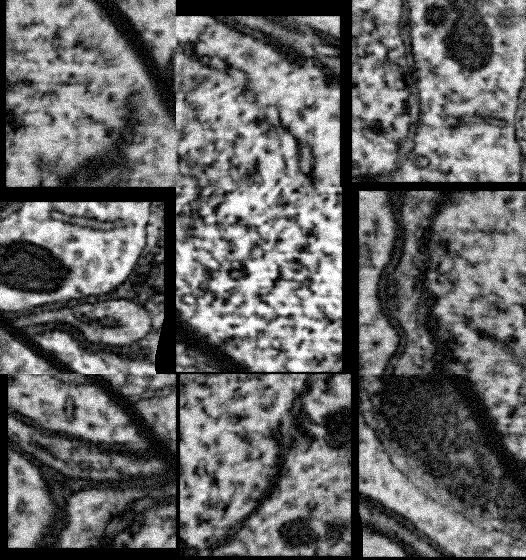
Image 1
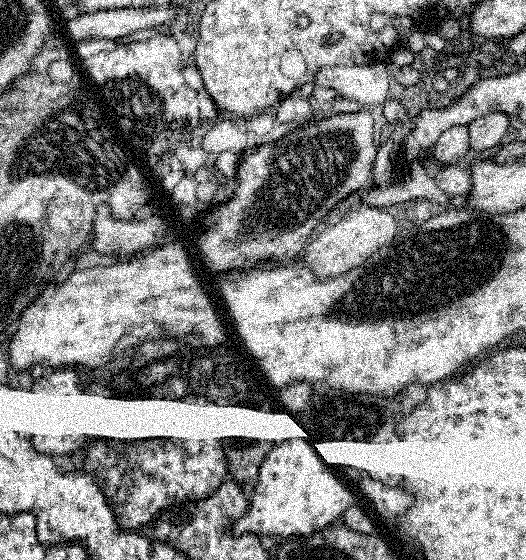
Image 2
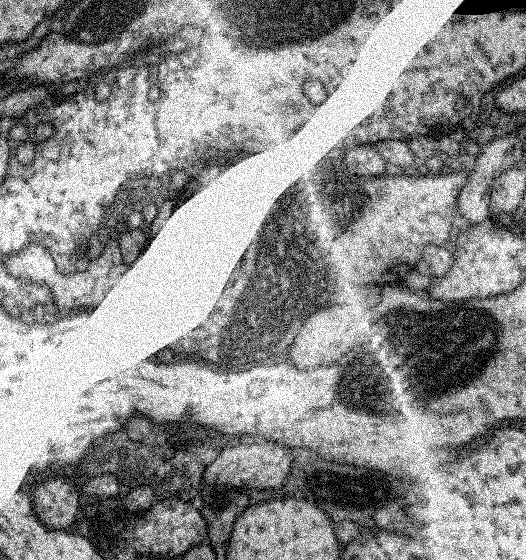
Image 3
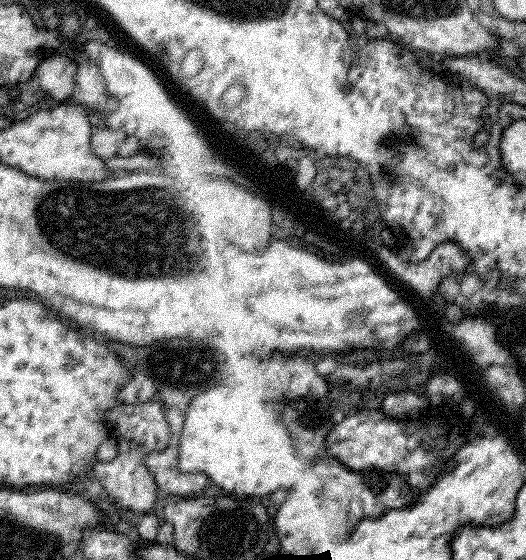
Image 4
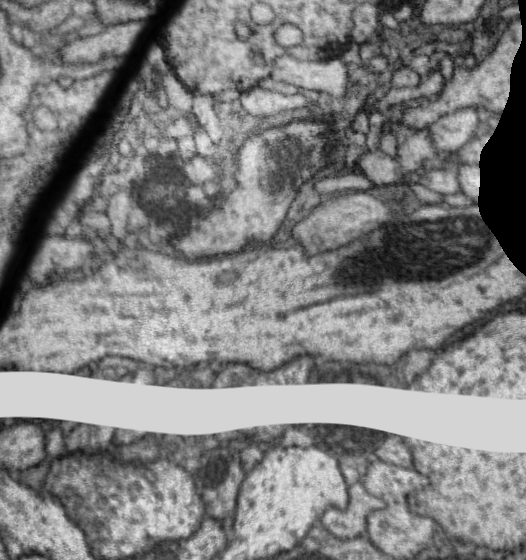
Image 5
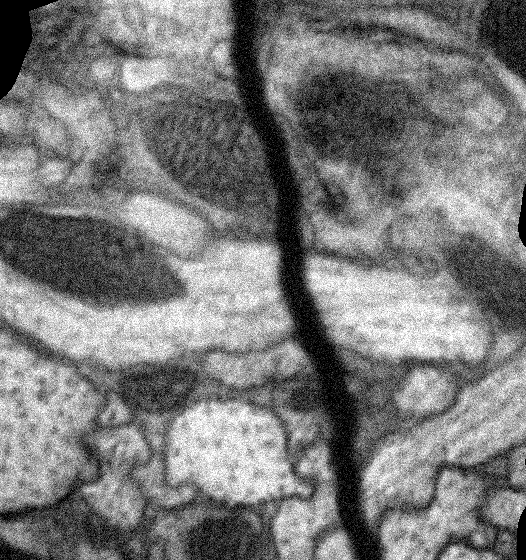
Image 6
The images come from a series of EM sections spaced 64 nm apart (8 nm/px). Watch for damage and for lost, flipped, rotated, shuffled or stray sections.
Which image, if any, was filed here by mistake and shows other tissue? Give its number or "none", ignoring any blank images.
1

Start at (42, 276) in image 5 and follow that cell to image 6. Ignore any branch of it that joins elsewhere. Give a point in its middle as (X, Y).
(366, 239)

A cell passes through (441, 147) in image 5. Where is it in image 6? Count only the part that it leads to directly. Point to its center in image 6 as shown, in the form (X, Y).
(9, 118)

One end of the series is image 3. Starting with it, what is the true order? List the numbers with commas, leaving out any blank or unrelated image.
3, 4, 6, 2, 5

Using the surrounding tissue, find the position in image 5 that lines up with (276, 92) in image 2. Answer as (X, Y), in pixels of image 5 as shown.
(243, 81)

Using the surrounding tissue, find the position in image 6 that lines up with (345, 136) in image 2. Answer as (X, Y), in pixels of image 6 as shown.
(164, 122)

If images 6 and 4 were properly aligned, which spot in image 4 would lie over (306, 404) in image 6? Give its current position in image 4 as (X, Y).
(315, 424)

